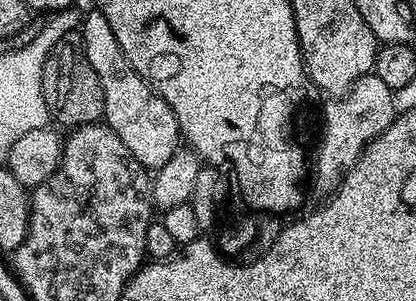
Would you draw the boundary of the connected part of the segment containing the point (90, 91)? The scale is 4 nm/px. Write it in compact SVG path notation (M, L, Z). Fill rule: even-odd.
M79 30L66 33L54 49L50 49L50 57L46 57L46 65L42 69L42 97L46 97L46 109L53 120L61 123L61 128L75 129L91 123L99 123L104 117L104 94L102 81L98 81L98 73L94 73L94 65L86 61L84 36Z

